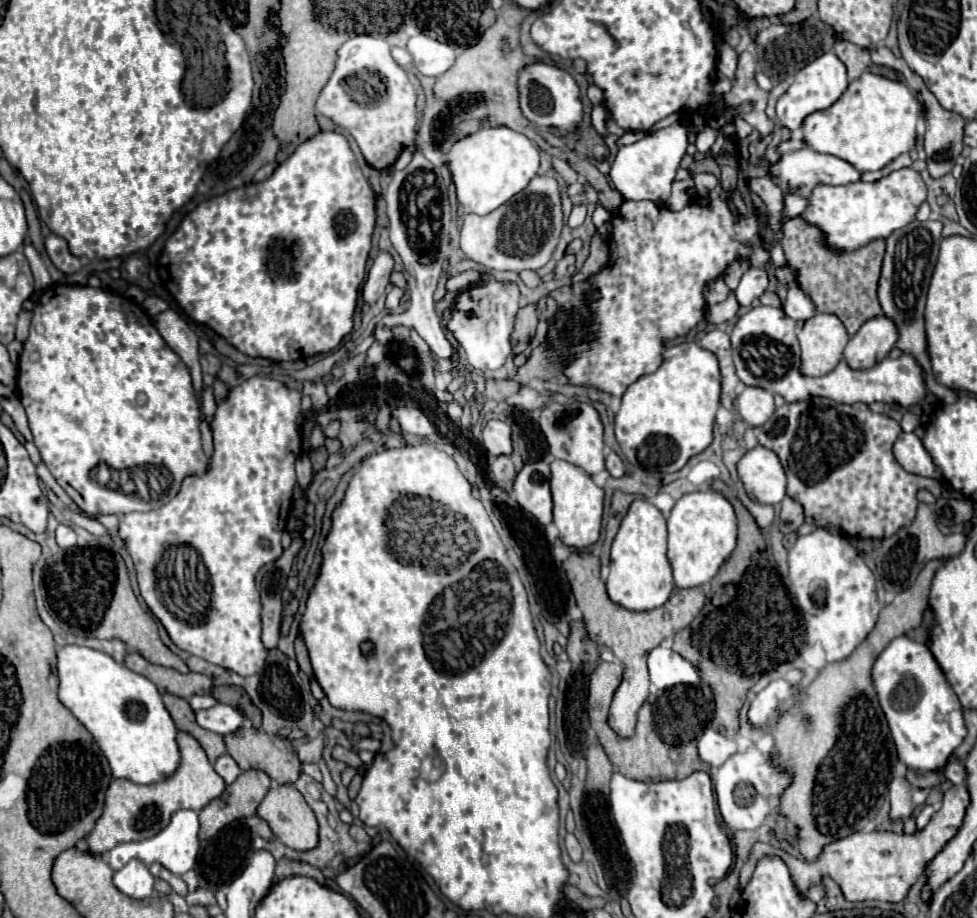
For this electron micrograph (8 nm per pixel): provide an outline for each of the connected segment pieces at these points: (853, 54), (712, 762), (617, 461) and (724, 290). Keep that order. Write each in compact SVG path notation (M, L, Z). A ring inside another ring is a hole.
M844 39L836 41L834 53L840 57L840 61L844 61L844 65L848 69L850 81L858 79L866 71L866 67L870 65L870 53L868 53L868 49L860 47L860 45L854 45L850 41L844 41Z
M706 729L698 741L698 755L710 767L720 767L734 753L736 753L736 741L720 735L714 729Z
M610 451L606 455L606 469L608 469L608 473L612 477L622 477L624 475L624 463L622 463L622 459L614 451Z
M718 277L718 279L712 281L712 283L708 283L708 287L706 287L706 291L704 291L704 297L706 297L706 303L708 303L708 305L722 303L728 295L730 295L730 289L728 289L728 285L724 283L722 277Z

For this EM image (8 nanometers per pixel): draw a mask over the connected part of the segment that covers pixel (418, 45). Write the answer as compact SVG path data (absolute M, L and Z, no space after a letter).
M416 35L408 41L408 51L422 75L438 77L448 71L456 59L456 51L448 43L440 43L426 35Z

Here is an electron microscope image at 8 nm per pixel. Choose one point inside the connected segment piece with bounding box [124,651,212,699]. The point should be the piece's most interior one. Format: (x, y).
(167, 680)

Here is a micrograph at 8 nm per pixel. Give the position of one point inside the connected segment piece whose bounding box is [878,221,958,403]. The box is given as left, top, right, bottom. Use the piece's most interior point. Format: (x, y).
(910, 256)

